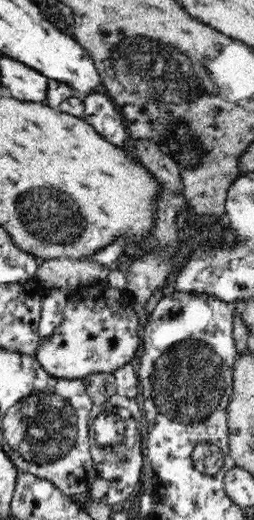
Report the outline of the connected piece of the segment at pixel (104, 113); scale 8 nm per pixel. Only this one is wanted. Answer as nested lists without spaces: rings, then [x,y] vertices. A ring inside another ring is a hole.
[[[102,90],[89,92],[84,98],[84,119],[89,122],[108,142],[124,148],[128,136],[122,116]]]

